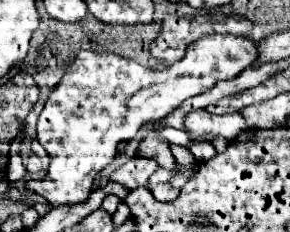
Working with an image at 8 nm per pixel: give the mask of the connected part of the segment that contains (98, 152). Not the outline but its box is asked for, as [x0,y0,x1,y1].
[26,35,254,207]

